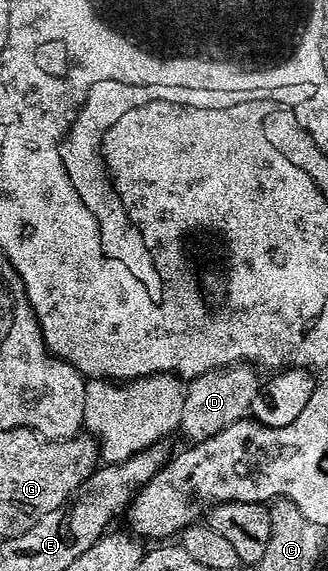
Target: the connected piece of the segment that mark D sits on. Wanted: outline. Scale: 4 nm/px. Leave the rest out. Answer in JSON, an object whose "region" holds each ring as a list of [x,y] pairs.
{"region":[[[236,363],[220,369],[210,369],[192,378],[185,389],[186,399],[182,405],[180,421],[180,430],[189,437],[187,439],[192,442],[204,441],[234,422],[244,420],[261,384],[261,377],[257,373],[258,370],[250,364]]]}

